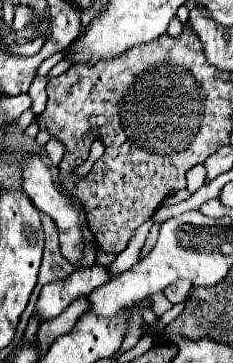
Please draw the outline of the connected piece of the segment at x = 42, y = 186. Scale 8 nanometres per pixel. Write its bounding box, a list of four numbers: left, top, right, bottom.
[18,150,84,266]

